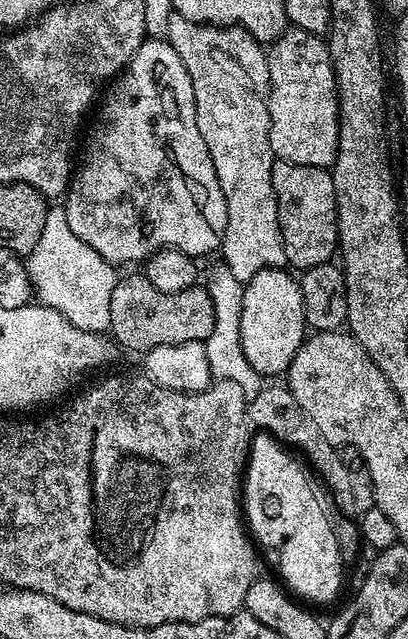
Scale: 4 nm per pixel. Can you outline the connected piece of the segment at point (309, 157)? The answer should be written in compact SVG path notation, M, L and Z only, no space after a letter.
M290 26L269 45L270 95L266 105L270 111L270 145L275 157L300 166L329 169L338 153L338 87L330 61L330 45L322 36Z

